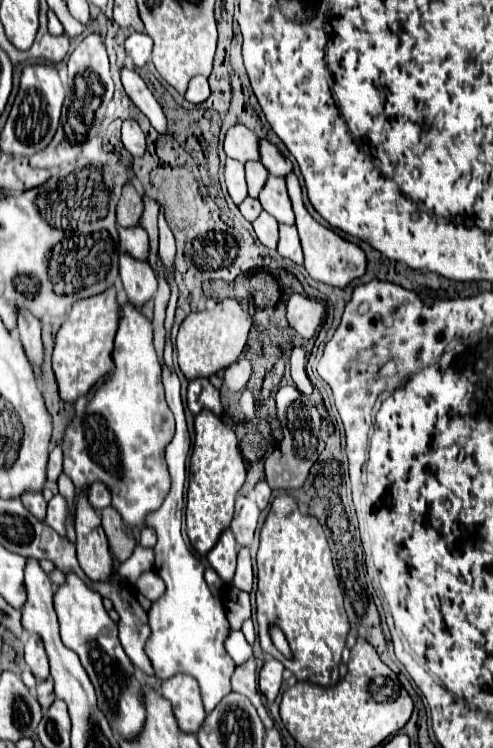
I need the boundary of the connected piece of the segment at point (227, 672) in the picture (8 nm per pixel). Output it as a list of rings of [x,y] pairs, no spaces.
[[[163,368],[163,384],[165,384],[165,400],[175,416],[175,436],[165,448],[165,460],[171,474],[171,490],[165,496],[163,504],[147,514],[145,526],[153,528],[157,534],[155,544],[155,570],[163,578],[167,590],[165,594],[153,602],[149,610],[149,626],[151,626],[151,638],[147,640],[145,652],[155,668],[155,676],[161,680],[171,678],[177,672],[191,674],[201,688],[203,706],[209,714],[229,692],[231,684],[229,678],[235,670],[235,662],[227,654],[223,640],[229,632],[229,622],[225,618],[225,610],[219,598],[215,598],[203,578],[203,564],[193,556],[193,552],[187,548],[183,536],[181,536],[181,508],[183,508],[183,486],[185,486],[185,462],[191,446],[189,430],[185,424],[185,412],[183,402],[179,396],[179,378],[171,374],[167,368]]]

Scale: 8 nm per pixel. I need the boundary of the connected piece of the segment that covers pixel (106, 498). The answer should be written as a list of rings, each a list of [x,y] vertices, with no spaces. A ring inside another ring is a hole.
[[[93,482],[89,486],[89,502],[91,506],[99,512],[103,510],[105,506],[111,506],[111,494],[109,494],[109,488],[103,486],[101,482]]]

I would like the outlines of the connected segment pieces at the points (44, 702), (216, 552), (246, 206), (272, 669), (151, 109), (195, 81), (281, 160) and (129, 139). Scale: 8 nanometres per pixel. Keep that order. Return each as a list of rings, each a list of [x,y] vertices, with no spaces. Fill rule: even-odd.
[[[51,678],[45,680],[45,682],[39,682],[39,684],[37,684],[37,700],[39,700],[43,712],[49,710],[49,706],[53,704],[55,694],[53,694],[53,682],[51,682]]]
[[[227,528],[219,536],[219,540],[211,548],[211,552],[207,554],[209,564],[215,568],[215,572],[225,582],[229,582],[233,578],[233,574],[235,574],[235,556],[237,556],[237,550],[239,550],[239,546],[237,546],[237,542],[233,538],[233,532]]]
[[[245,198],[241,204],[239,204],[239,210],[241,210],[241,214],[249,220],[249,222],[253,222],[259,214],[261,214],[261,204],[259,204],[259,200],[257,198]]]
[[[267,658],[259,672],[259,690],[269,704],[277,698],[281,690],[281,674],[283,674],[283,664],[275,658]]]
[[[121,68],[121,82],[123,82],[123,88],[125,88],[127,96],[149,118],[151,126],[157,132],[165,132],[165,122],[167,122],[165,114],[163,114],[159,102],[155,100],[155,96],[151,94],[151,90],[147,88],[147,84],[139,78],[139,74],[135,74],[135,70]]]
[[[195,76],[191,78],[189,82],[189,88],[185,92],[185,98],[191,102],[191,104],[201,104],[209,98],[209,84],[207,84],[207,78],[205,76]]]
[[[259,140],[259,154],[261,154],[261,162],[263,162],[263,166],[269,170],[269,174],[273,174],[273,176],[285,176],[285,174],[289,174],[291,170],[293,170],[293,164],[291,164],[291,160],[287,160],[281,152],[279,152],[279,148],[273,144],[273,142],[269,142],[269,140]]]
[[[125,120],[123,122],[121,138],[123,138],[123,146],[127,148],[129,154],[133,154],[135,158],[145,154],[145,134],[135,120]]]

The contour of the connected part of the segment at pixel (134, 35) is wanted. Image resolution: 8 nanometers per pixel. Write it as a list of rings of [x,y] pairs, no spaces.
[[[131,32],[131,36],[125,42],[127,56],[139,68],[151,60],[151,48],[153,48],[153,40],[145,32]]]

